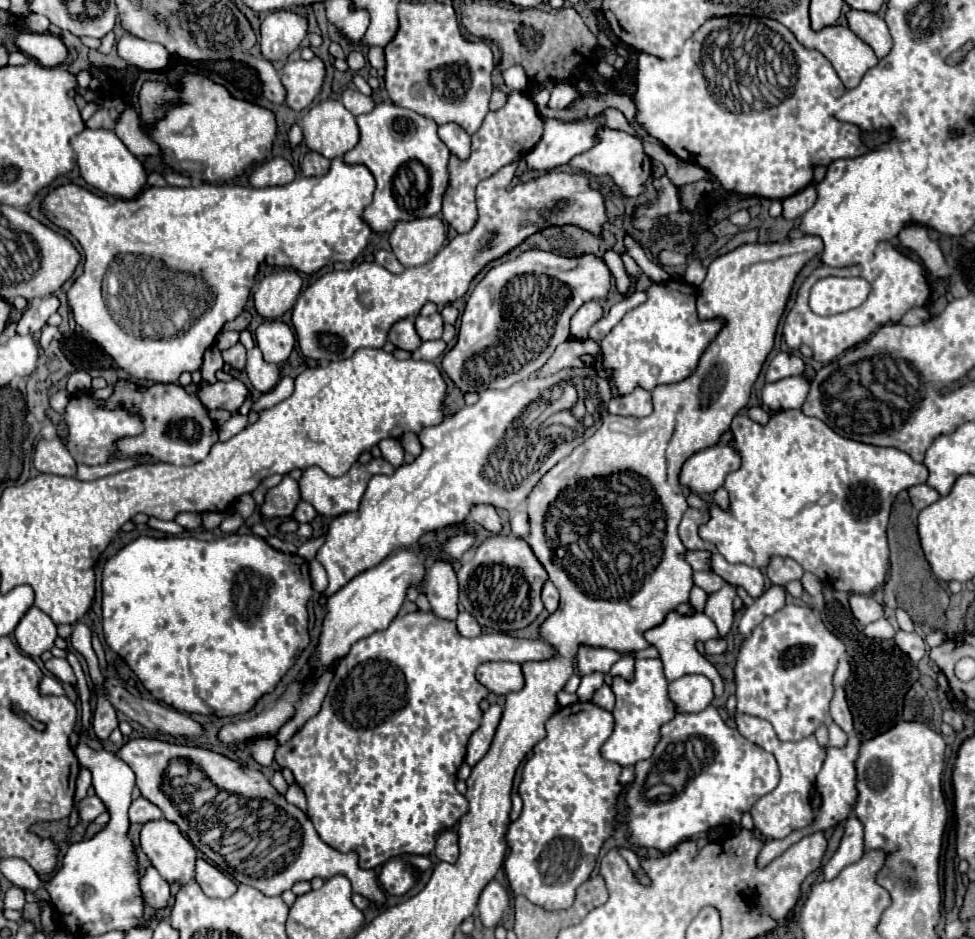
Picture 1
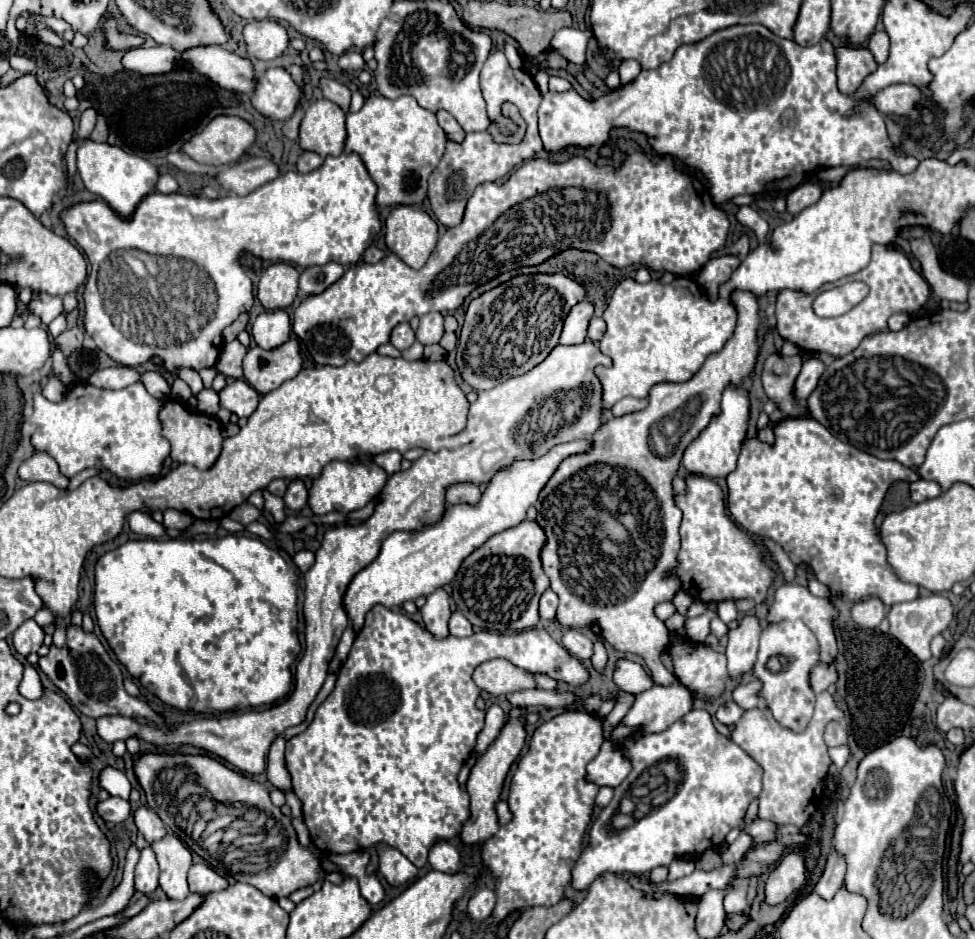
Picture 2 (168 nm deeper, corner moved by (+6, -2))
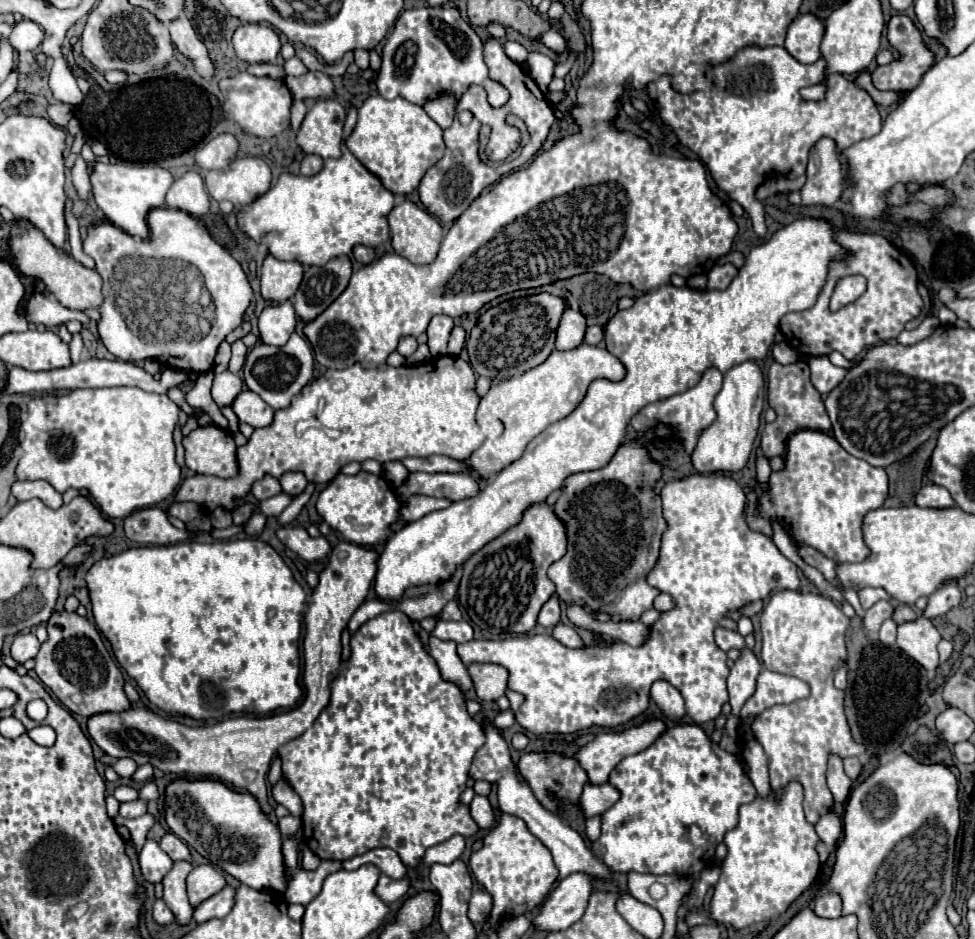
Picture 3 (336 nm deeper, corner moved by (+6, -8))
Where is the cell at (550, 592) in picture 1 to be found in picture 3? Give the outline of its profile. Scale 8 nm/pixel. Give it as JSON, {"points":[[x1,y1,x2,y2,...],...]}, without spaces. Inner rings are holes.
{"points":[[552,596,540,610,540,616,538,616,538,624,542,626,556,626,560,622,560,600,558,596]]}

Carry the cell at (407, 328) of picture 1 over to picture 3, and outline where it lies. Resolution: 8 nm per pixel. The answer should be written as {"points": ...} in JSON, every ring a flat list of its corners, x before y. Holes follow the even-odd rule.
{"points":[[406,336,406,338,402,338,400,344,398,344,398,352,400,352,404,358,408,358,410,354,414,354,416,348,418,348,418,342,416,342,414,336]]}

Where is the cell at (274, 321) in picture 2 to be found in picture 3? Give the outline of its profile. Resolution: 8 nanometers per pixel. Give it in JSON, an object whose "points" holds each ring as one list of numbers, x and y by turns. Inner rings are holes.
{"points":[[292,300,266,306,258,318,258,328,262,342,272,346,284,346,288,342,288,336,296,328,296,312]]}

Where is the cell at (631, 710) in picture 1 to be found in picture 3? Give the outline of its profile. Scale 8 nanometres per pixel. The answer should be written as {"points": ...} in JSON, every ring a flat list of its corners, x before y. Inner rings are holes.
{"points":[[608,782,600,784,600,788,596,788,594,784,586,784,584,792,580,796,578,808,584,818,592,818,592,816,604,814,612,804,616,804,618,798,620,798,620,794]]}

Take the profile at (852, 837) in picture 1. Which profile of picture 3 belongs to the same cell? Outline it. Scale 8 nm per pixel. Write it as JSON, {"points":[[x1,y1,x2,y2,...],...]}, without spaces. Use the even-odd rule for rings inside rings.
{"points":[[826,892,820,898,816,898,816,904,814,906,816,906,814,912,820,918,838,918,840,916,840,910,842,910,842,900,834,892]]}

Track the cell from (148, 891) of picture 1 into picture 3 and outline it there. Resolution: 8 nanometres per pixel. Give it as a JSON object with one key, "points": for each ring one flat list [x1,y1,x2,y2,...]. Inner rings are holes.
{"points":[[154,838,146,840,146,844,142,846,138,858,140,858,142,876,146,880,150,880,152,884,160,882,168,874,168,870,172,868,172,864,174,864,172,858,160,848,158,840,154,840]]}

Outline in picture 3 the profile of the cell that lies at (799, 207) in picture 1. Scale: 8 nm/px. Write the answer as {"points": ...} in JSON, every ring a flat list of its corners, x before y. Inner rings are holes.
{"points":[[820,138,810,150,806,168,806,184,802,186,804,206,832,206,838,202,844,186,844,170,838,160,836,142,832,138]]}

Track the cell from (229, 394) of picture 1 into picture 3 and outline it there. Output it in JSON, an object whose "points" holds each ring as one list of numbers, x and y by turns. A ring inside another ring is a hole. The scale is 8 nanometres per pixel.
{"points":[[252,390,240,392,232,410,238,414,240,422,250,424,252,428,266,428,274,420,274,410]]}

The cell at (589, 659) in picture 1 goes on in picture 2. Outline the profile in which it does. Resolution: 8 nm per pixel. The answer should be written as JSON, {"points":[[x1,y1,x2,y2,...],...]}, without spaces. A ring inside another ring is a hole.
{"points":[[570,628,564,632,562,644,578,660,590,660,594,654,594,642,592,642,590,634,576,630,576,628]]}

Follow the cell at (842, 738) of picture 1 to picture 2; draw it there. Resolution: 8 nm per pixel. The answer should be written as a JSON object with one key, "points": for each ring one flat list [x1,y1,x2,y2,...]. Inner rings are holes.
{"points":[[836,746,836,748,828,748,828,754,830,754,830,758,832,758,834,766,840,770,840,768,846,764,846,760,848,760,848,746]]}

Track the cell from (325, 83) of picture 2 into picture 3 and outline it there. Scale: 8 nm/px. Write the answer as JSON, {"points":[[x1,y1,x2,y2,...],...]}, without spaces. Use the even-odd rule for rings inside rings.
{"points":[[318,70,306,72,296,78,286,78,284,82,286,82,288,90,292,92,292,96,296,96,296,100,332,98,334,96,334,84,332,84,330,76,324,72,318,72]]}

